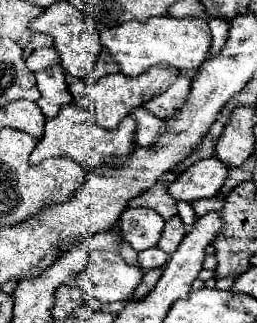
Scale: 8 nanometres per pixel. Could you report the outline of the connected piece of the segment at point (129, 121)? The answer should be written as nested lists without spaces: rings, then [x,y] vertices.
[[[68,104],[62,106],[58,116],[46,120],[44,126],[44,136],[38,142],[38,146],[34,148],[34,152],[30,154],[30,164],[40,164],[46,158],[52,156],[68,156],[72,160],[76,160],[78,164],[82,164],[86,170],[94,170],[100,164],[104,164],[110,156],[116,156],[120,160],[128,158],[128,150],[132,152],[136,148],[134,144],[134,118],[126,116],[122,120],[122,124],[118,124],[114,130],[104,130],[98,126],[94,110],[90,108],[80,108],[76,104]]]

